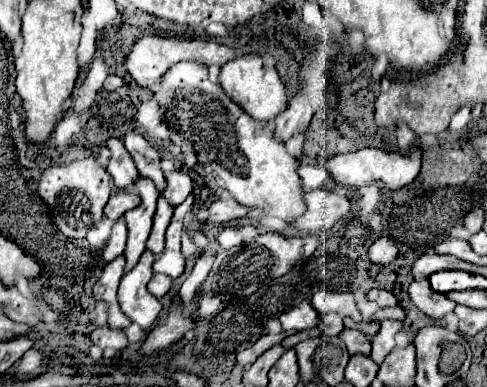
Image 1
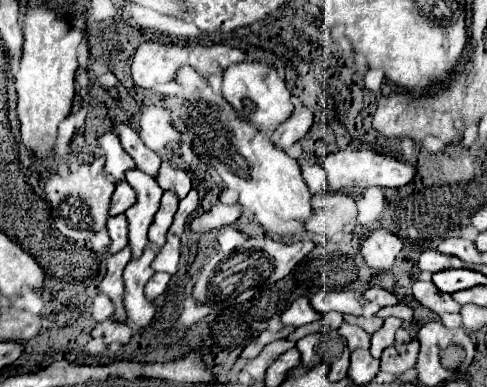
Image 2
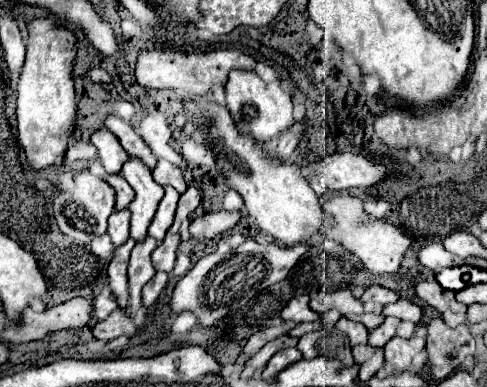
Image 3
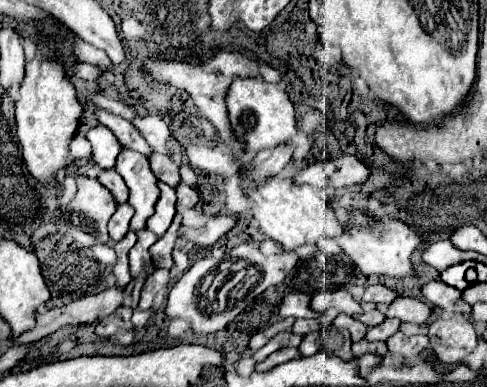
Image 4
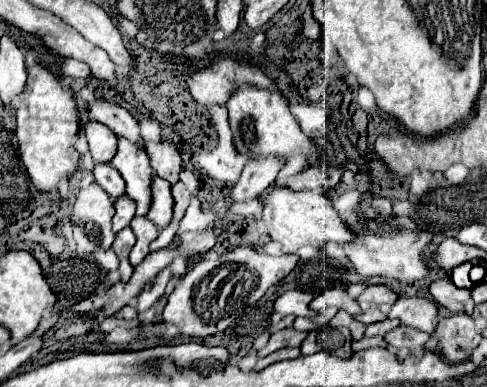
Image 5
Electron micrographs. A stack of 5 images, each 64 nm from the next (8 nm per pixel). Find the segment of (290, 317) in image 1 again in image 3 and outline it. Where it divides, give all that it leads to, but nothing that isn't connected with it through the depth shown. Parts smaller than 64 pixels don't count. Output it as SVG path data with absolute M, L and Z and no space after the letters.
M294 296L288 306L282 310L282 320L292 320L296 324L300 322L312 322L312 320L318 320L320 314L314 312L310 306L308 306L308 296Z

